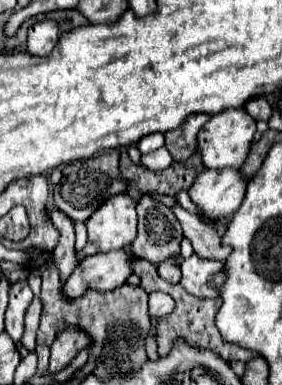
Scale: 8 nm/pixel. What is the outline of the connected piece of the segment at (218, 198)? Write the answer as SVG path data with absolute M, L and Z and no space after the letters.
M240 168L204 170L188 190L202 216L212 220L230 218L242 204L248 180Z

